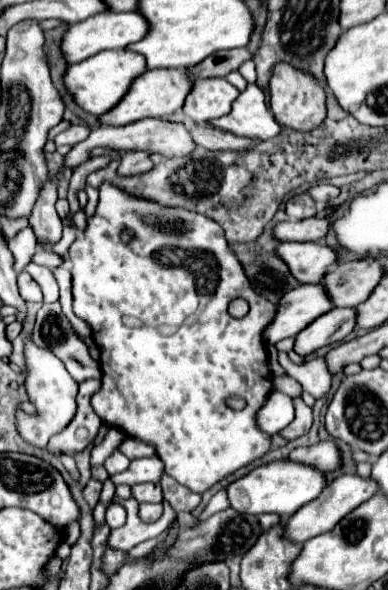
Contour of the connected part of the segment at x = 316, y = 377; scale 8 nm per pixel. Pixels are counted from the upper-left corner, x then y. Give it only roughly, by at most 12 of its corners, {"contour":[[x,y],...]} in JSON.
{"contour":[[278,351],[286,374],[296,378],[314,398],[330,390],[324,356],[298,366]]}

